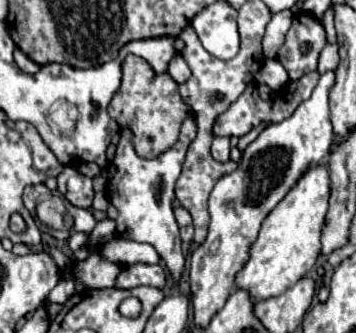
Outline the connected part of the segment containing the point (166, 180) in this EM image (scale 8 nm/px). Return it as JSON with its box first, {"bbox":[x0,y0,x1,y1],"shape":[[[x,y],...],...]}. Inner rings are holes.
{"bbox":[108,118,196,282],"shape":[[[186,118],[182,122],[180,138],[172,146],[172,150],[168,150],[152,160],[146,160],[134,152],[132,134],[128,128],[124,128],[118,150],[116,150],[116,158],[114,158],[114,166],[118,170],[116,170],[114,178],[110,178],[110,182],[108,182],[110,202],[116,204],[116,208],[118,208],[116,234],[122,238],[132,238],[138,242],[152,244],[156,248],[156,252],[160,254],[161,260],[166,262],[166,268],[170,270],[174,282],[180,282],[180,276],[184,270],[184,254],[180,248],[178,224],[176,224],[176,218],[172,212],[174,184],[176,184],[176,178],[180,176],[186,148],[194,136],[196,136],[196,124],[192,118]]]}

